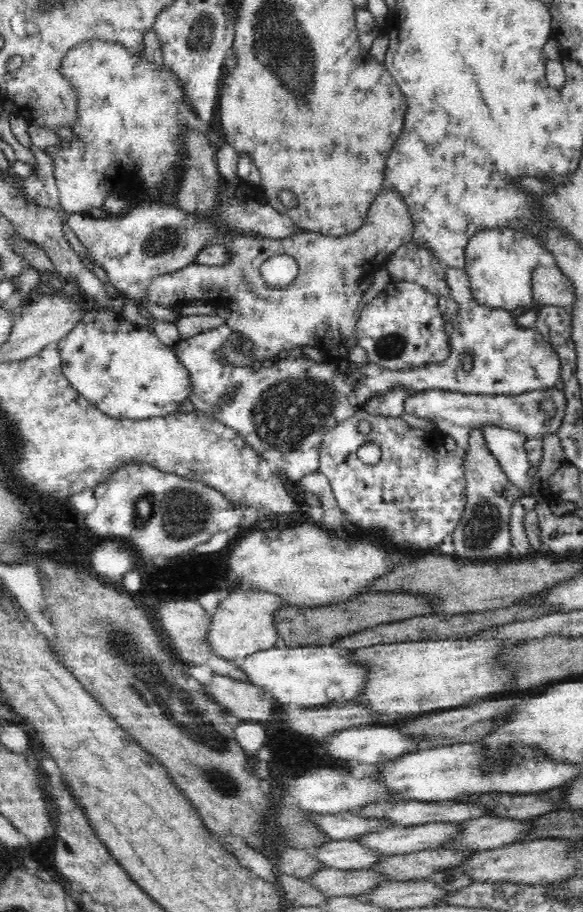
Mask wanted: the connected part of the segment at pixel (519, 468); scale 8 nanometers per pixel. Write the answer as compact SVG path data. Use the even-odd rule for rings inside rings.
M494 426L482 428L487 447L492 456L496 457L501 469L506 473L508 480L524 493L531 496L532 476L530 475L528 453L525 451L525 442L528 438L521 433L509 429L499 429Z

